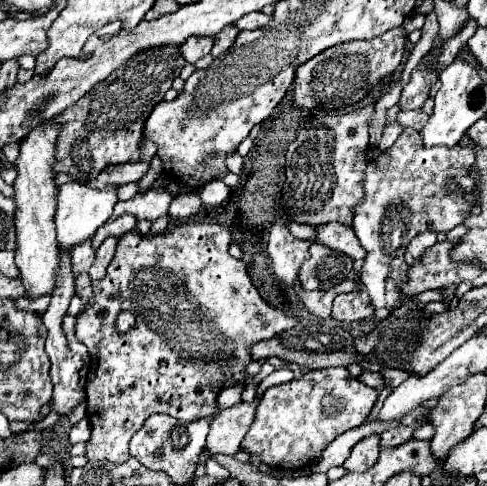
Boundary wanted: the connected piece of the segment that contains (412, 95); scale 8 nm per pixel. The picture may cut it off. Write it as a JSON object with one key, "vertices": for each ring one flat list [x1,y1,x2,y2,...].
{"vertices":[[435,36,429,56,425,56,419,62,419,66,411,74,409,84,401,92,401,100,399,100,401,110,417,110,429,98,431,86,439,80,439,72,435,68,431,68,431,62,437,60,439,52,443,52,443,40,439,36]]}

